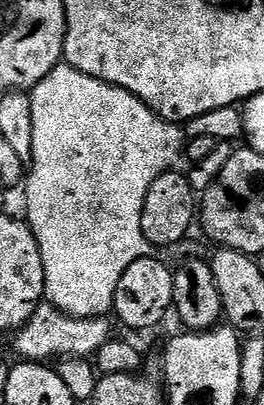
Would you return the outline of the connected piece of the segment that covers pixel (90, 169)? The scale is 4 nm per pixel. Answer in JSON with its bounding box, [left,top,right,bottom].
[25,63,184,317]

